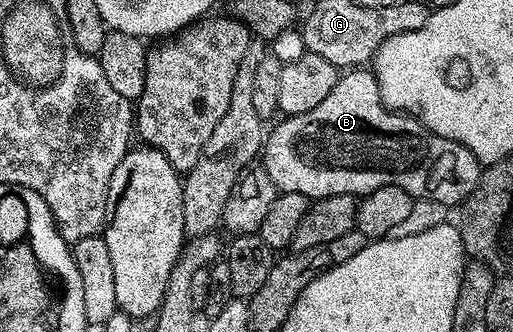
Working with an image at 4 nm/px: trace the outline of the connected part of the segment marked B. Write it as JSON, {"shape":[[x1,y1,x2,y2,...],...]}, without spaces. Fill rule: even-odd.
{"shape":[[350,70,339,75,336,86,332,86,332,94,328,94,320,106,304,114,282,118,265,137,260,163,268,170,268,178,272,178,279,193,304,194,311,201,340,194,361,198,380,186,400,186,400,190,409,196,435,200,447,206,461,205,466,196,477,188,484,171,483,165,464,146,448,138,440,138,415,116,387,108,380,86,370,70]]}

